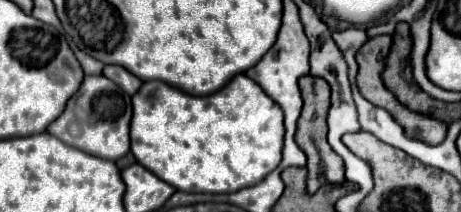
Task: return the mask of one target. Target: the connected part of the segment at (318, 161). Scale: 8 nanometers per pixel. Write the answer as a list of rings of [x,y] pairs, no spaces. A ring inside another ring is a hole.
[[[304,75],[300,77],[300,91],[302,91],[302,101],[304,101],[304,109],[302,115],[298,119],[298,131],[296,131],[296,143],[304,149],[306,157],[308,157],[308,193],[314,193],[320,185],[324,185],[324,181],[328,183],[342,183],[344,177],[344,161],[340,159],[340,155],[336,155],[332,151],[332,147],[326,141],[326,117],[328,117],[328,107],[330,107],[330,87],[328,81],[314,77],[314,75]]]

